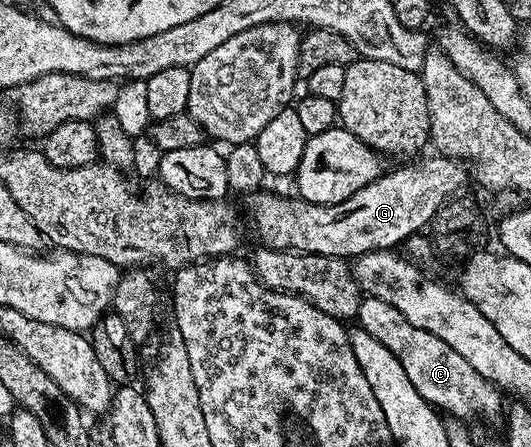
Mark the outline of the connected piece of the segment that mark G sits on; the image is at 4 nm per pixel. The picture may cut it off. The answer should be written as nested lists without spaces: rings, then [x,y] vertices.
[[[432,156],[402,164],[405,166],[394,173],[382,172],[350,198],[330,205],[307,202],[293,195],[284,197],[281,193],[251,193],[244,198],[243,217],[267,249],[296,250],[344,259],[356,259],[378,249],[393,251],[404,246],[409,238],[418,236],[424,230],[421,228],[424,225],[426,228],[437,212],[464,190],[461,188],[465,180],[470,180],[470,170],[456,157]]]

